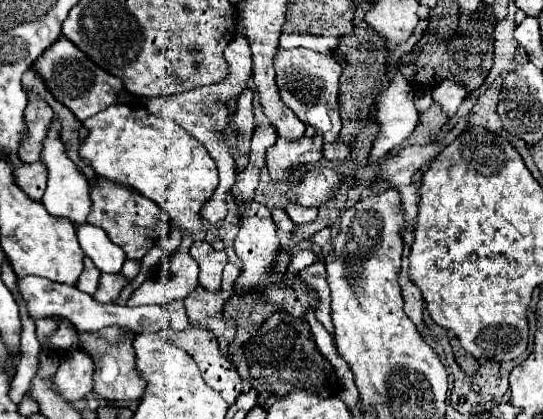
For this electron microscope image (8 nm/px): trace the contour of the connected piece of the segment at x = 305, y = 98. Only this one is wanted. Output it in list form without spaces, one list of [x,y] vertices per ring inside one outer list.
[[[278,48],[274,58],[276,68],[276,84],[280,88],[280,100],[306,124],[314,126],[316,132],[324,138],[324,142],[336,142],[340,134],[340,114],[338,114],[338,78],[340,64],[326,54],[318,54],[308,48]]]

